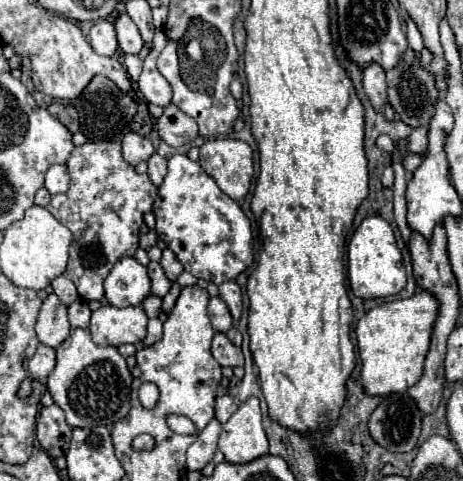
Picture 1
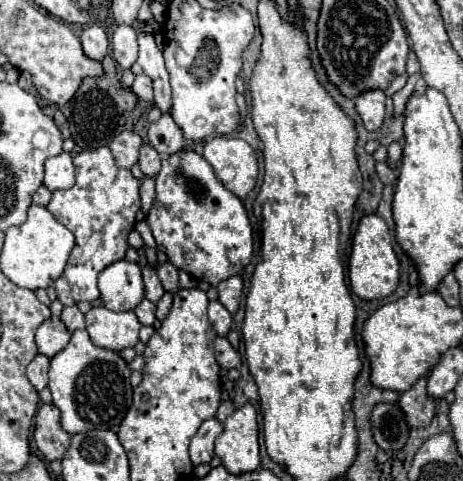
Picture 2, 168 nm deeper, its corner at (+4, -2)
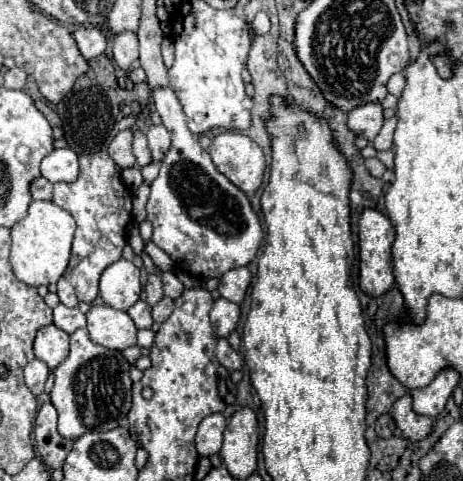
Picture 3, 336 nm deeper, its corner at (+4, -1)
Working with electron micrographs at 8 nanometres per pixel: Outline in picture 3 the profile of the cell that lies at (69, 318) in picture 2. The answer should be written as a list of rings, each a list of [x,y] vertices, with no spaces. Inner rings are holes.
[[[58,304],[54,308],[54,324],[60,330],[72,334],[74,330],[86,326],[86,316],[80,312],[80,308],[68,308],[64,304]]]

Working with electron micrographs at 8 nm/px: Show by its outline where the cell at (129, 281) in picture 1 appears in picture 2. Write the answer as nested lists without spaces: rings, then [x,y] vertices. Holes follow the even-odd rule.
[[[128,261],[108,265],[98,277],[98,289],[110,311],[130,311],[144,299],[144,281],[140,267]]]

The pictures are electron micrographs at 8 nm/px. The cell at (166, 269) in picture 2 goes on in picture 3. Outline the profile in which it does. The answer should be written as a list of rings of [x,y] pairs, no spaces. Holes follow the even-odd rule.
[[[162,272],[160,278],[162,278],[162,282],[164,282],[164,294],[166,294],[168,298],[176,300],[176,298],[184,292],[182,282],[180,282],[172,272]]]

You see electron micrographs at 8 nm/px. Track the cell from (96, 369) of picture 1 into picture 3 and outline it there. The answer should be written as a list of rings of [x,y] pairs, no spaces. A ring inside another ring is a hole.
[[[86,328],[70,334],[70,354],[54,370],[56,382],[50,392],[50,400],[58,410],[58,432],[68,440],[76,440],[86,432],[108,432],[124,424],[132,406],[132,380],[128,370],[130,364],[122,352],[94,344]]]

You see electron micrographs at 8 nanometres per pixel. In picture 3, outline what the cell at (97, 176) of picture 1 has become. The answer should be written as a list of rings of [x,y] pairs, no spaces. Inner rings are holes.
[[[100,150],[90,156],[80,156],[80,176],[76,182],[54,184],[52,202],[68,210],[78,224],[72,244],[72,256],[64,276],[74,286],[78,300],[92,302],[98,296],[98,278],[102,270],[122,258],[126,228],[132,218],[132,192],[124,184],[120,170],[108,156],[108,152]]]

